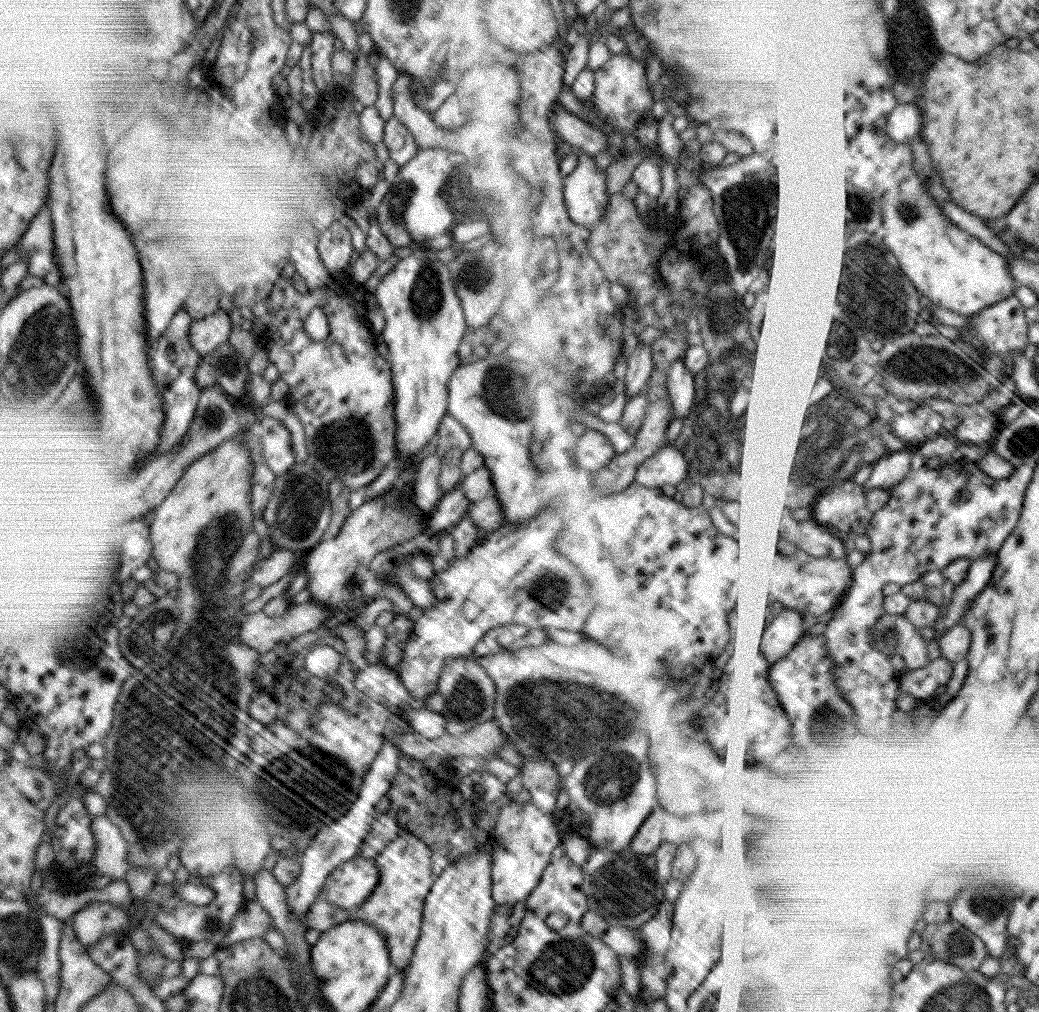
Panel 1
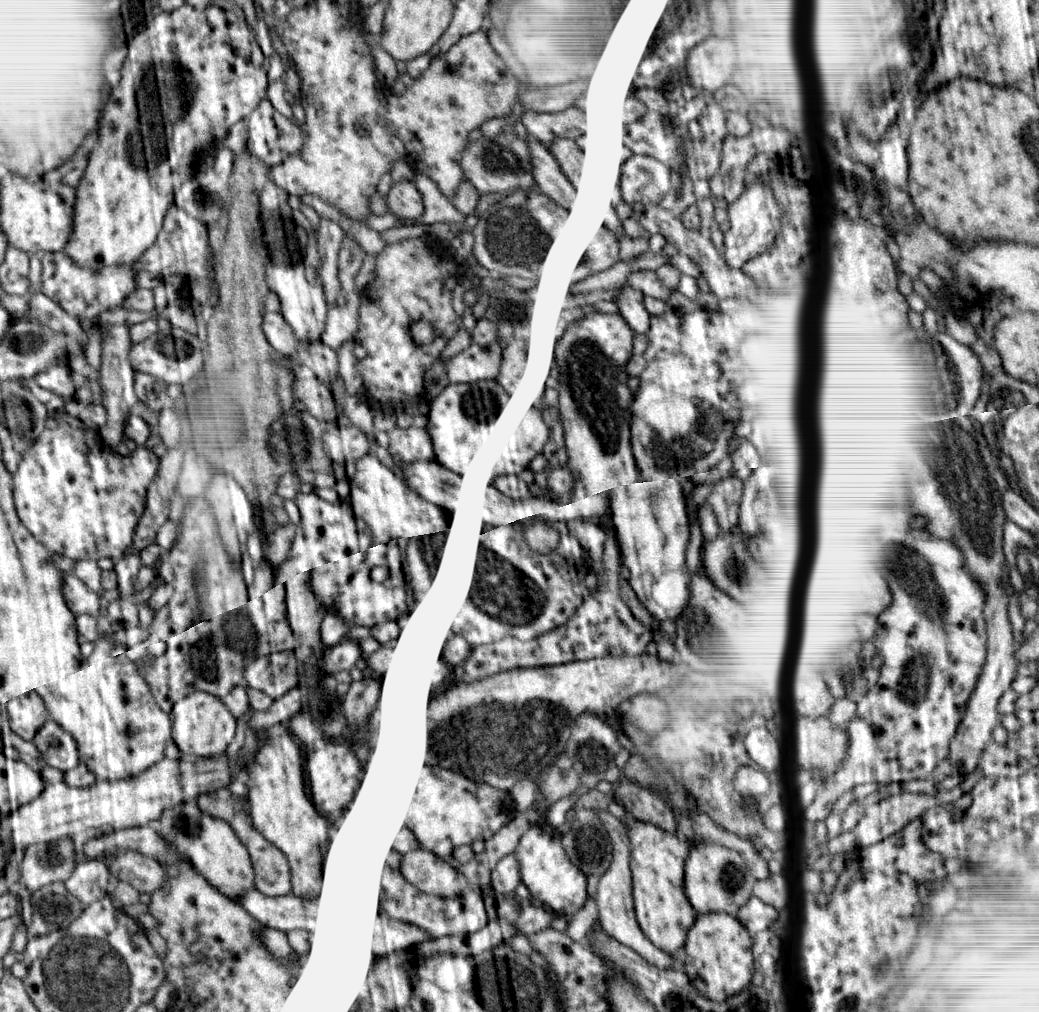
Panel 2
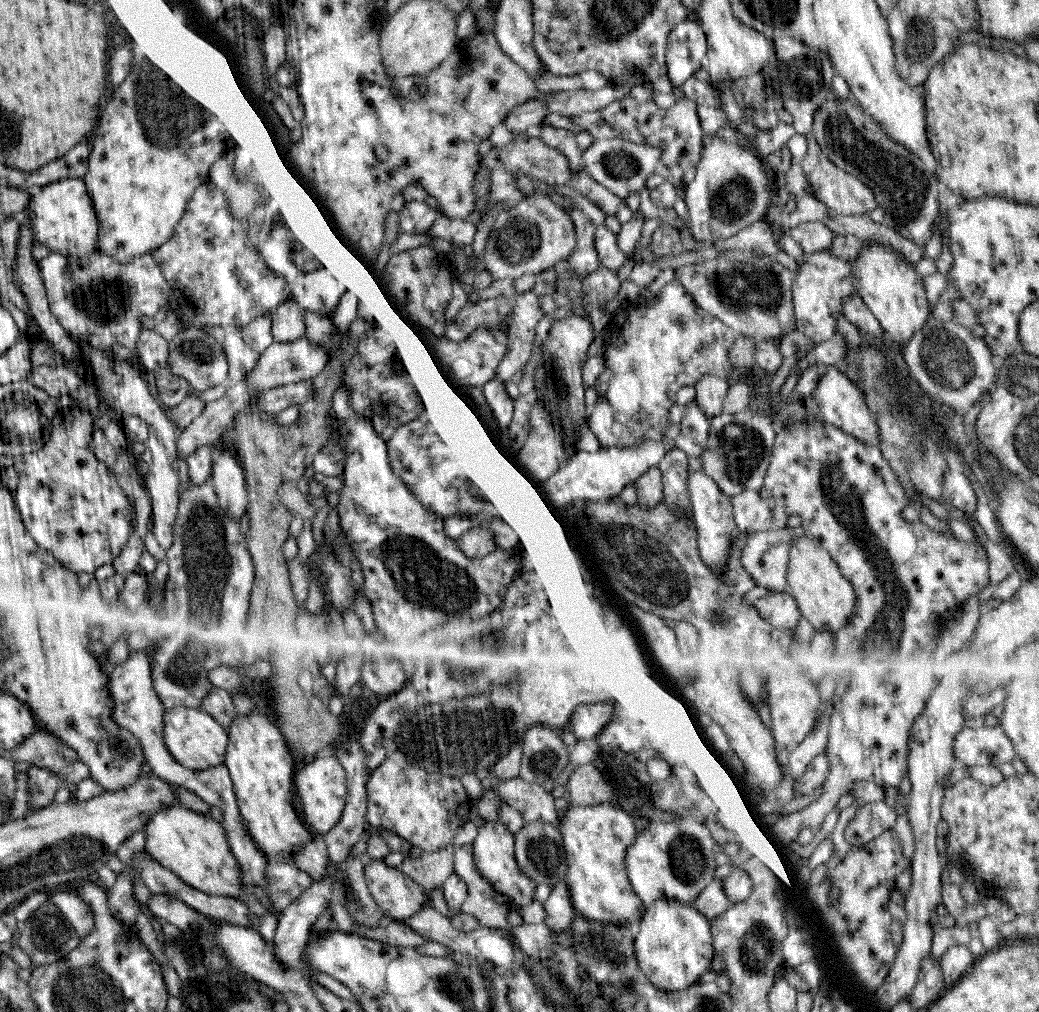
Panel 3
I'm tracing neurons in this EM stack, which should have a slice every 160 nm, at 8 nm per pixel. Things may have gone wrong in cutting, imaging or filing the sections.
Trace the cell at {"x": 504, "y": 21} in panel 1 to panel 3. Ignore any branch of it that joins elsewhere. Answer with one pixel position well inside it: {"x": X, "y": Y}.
{"x": 416, "y": 40}

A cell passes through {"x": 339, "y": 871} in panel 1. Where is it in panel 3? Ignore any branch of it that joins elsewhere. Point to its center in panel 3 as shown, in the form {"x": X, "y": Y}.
{"x": 669, "y": 861}

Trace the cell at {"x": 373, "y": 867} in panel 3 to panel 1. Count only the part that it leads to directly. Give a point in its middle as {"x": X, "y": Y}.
{"x": 647, "y": 840}

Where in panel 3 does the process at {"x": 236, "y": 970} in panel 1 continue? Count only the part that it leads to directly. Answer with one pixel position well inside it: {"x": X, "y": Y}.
{"x": 750, "y": 932}

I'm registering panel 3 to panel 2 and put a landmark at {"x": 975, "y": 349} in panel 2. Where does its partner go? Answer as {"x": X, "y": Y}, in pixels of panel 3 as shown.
{"x": 999, "y": 329}

